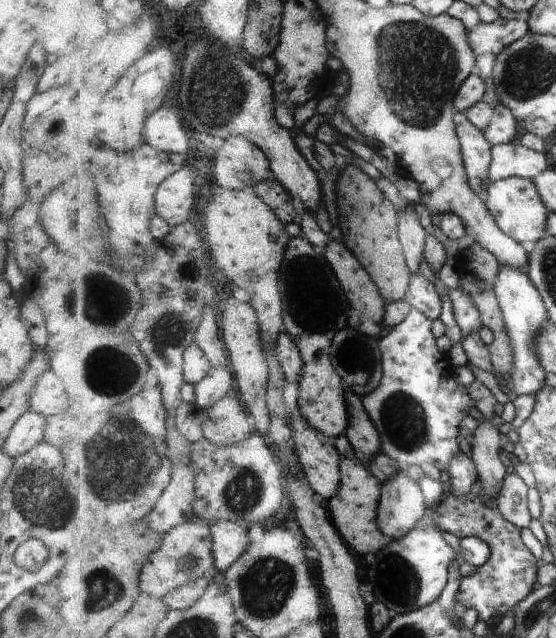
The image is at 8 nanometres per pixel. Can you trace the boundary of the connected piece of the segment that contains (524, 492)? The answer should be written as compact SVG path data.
M511 471L506 478L503 490L498 495L499 508L505 518L521 529L528 529L531 521L535 519L529 510L529 498L527 498L529 489L525 480Z

